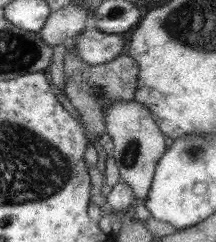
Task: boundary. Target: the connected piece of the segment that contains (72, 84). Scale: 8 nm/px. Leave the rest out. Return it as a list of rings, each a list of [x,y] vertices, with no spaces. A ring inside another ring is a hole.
[[[120,55],[112,62],[89,66],[81,74],[67,76],[65,81],[64,94],[77,110],[81,121],[87,125],[89,139],[100,137],[106,133],[105,118],[107,107],[114,105],[114,102],[131,102],[136,98],[140,75],[140,64],[132,56]]]

